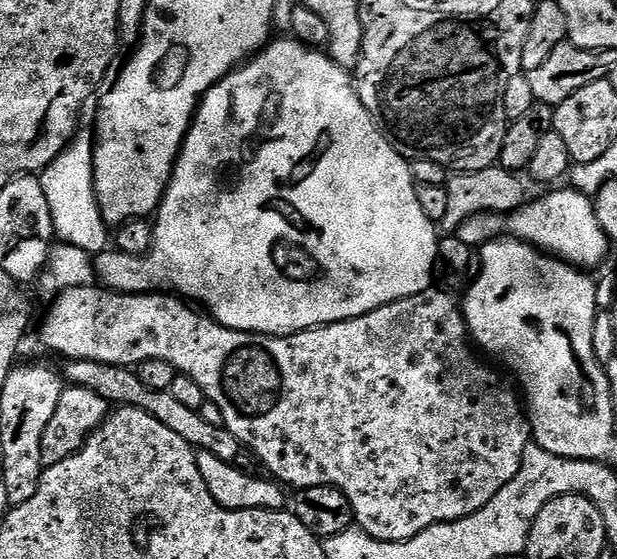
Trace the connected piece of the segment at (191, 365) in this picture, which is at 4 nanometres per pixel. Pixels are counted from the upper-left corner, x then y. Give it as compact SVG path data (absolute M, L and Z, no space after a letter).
M103 285L75 287L66 289L51 300L52 308L44 319L40 339L50 350L65 355L63 358L68 361L102 361L102 365L133 369L139 368L140 364L146 361L170 361L170 365L174 365L179 374L188 375L202 387L207 402L222 409L224 426L230 433L234 433L234 437L238 437L238 441L244 444L259 462L260 459L264 462L265 469L269 471L265 472L273 480L289 488L292 486L292 489L337 487L352 503L352 514L359 530L365 531L378 541L397 543L413 539L418 533L439 523L453 523L481 511L507 483L514 481L514 477L524 465L524 455L530 446L528 416L521 396L517 392L516 396L506 384L500 383L499 377L490 368L483 367L476 360L477 352L470 346L462 307L457 296L455 299L444 291L436 290L429 289L409 299L400 299L396 303L380 307L357 319L332 323L329 327L316 327L313 331L300 331L296 335L255 335L249 331L235 331L224 327L203 310L168 293L127 295L121 291L110 291Z

